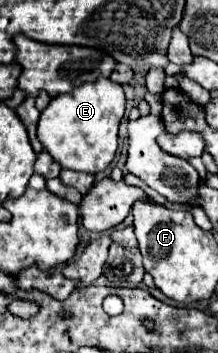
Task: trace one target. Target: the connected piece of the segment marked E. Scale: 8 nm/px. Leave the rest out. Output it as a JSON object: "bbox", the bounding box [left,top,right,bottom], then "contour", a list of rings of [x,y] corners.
{"bbox":[37,79,125,173],"contour":[[[111,79],[85,83],[71,93],[61,93],[49,101],[37,123],[37,137],[43,149],[63,169],[101,173],[109,167],[117,151],[117,129],[125,113],[125,95],[121,85]]]}

